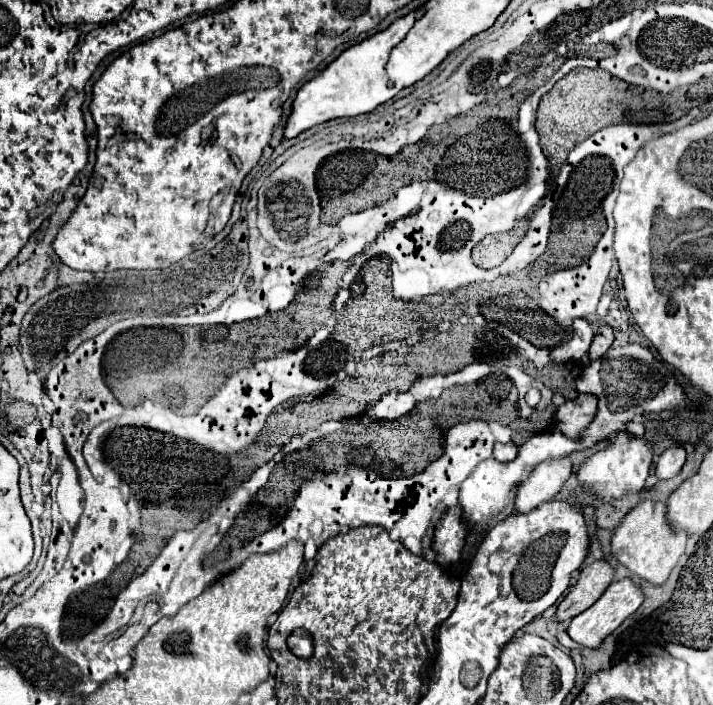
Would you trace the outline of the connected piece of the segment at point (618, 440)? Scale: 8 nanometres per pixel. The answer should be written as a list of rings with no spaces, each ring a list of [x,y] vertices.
[[[619,433],[609,445],[589,457],[579,469],[579,481],[589,485],[599,499],[619,499],[625,491],[643,491],[649,467],[653,461],[653,447],[649,439],[637,439],[629,433]]]

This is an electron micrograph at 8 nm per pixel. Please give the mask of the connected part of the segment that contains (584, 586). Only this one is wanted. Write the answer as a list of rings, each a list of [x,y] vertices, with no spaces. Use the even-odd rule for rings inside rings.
[[[605,559],[583,565],[579,573],[579,581],[569,589],[567,597],[557,607],[557,613],[555,613],[557,621],[569,621],[575,615],[583,613],[585,609],[589,609],[609,587],[609,583],[613,581],[613,575],[615,575],[615,569]]]

